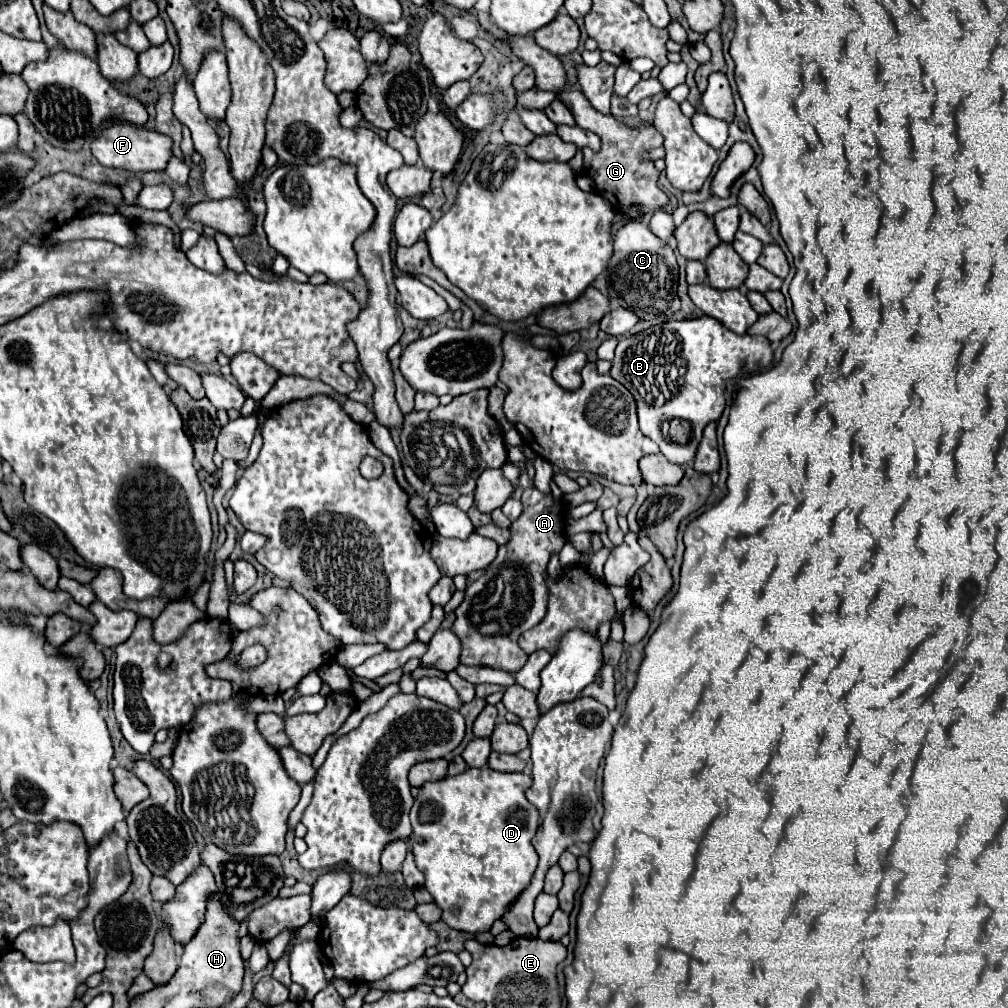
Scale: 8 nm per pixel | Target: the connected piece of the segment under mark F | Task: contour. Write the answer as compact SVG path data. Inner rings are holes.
M112 124L108 128L104 128L98 138L92 140L90 144L92 148L92 154L94 158L102 164L102 166L112 166L112 168L126 168L130 172L148 172L148 170L154 170L154 172L160 172L166 168L172 152L172 140L160 132L152 132L152 130L146 130L146 128L140 128L140 126L134 126L134 124Z

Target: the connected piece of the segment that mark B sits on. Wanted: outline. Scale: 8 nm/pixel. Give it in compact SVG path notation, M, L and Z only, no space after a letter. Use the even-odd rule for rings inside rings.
M702 316L664 322L622 338L614 352L610 376L632 392L638 406L640 430L660 446L660 452L668 460L682 466L694 460L706 424L722 416L726 380L771 365L772 348L764 336L734 334L716 318ZM674 418L690 422L692 436L688 444L668 442L662 436L662 422Z

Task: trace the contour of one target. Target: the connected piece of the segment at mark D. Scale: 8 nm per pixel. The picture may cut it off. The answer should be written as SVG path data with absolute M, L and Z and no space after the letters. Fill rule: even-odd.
M482 766L468 768L458 776L446 776L440 782L428 782L420 788L410 810L414 828L412 848L416 866L426 878L424 886L442 910L442 920L450 928L468 934L490 930L494 920L500 920L508 912L508 906L512 906L520 892L530 884L538 866L538 854L532 848L532 836L538 828L538 812L524 796L530 784L532 778L528 774L506 774Z

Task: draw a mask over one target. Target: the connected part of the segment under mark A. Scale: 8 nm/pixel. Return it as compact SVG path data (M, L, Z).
M526 488L522 494L522 516L512 522L510 532L512 540L498 548L498 556L484 568L468 574L468 586L464 590L464 600L456 608L456 622L452 630L462 642L460 664L466 666L484 666L506 672L516 672L524 666L526 654L518 646L518 638L522 632L534 628L544 616L548 606L548 584L546 584L546 566L552 554L558 554L566 544L566 508L564 502L552 498L552 494L544 494L538 488Z

